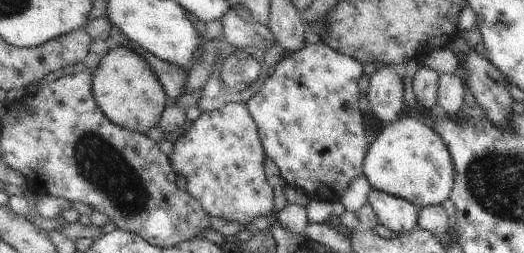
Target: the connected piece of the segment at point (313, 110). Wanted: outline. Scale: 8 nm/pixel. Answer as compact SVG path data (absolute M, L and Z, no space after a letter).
M319 40L317 43L304 46L301 50L291 52L289 56L280 60L276 66L272 68L271 74L264 81L264 85L258 89L258 93L252 95L252 99L247 103L248 111L252 119L256 122L258 135L260 136L265 155L268 155L268 157L276 163L286 186L301 187L312 199L339 200L351 181L357 176L364 175L363 161L371 139L366 139L364 116L358 106L358 99L361 96L360 89L358 89L358 81L360 81L360 77L362 77L363 73L363 63L347 55L342 55L342 53L338 53L338 51L334 51L332 47L328 47L326 43L322 43L322 40Z

